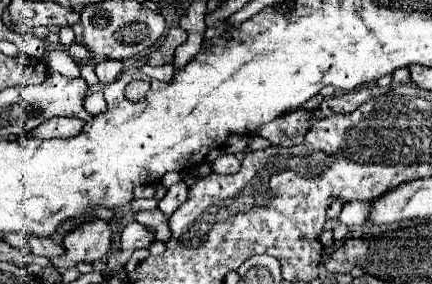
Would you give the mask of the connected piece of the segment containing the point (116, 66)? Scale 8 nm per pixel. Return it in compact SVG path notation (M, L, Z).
M102 60L96 64L96 76L100 80L100 84L110 84L112 80L116 80L122 72L124 64L120 60Z

